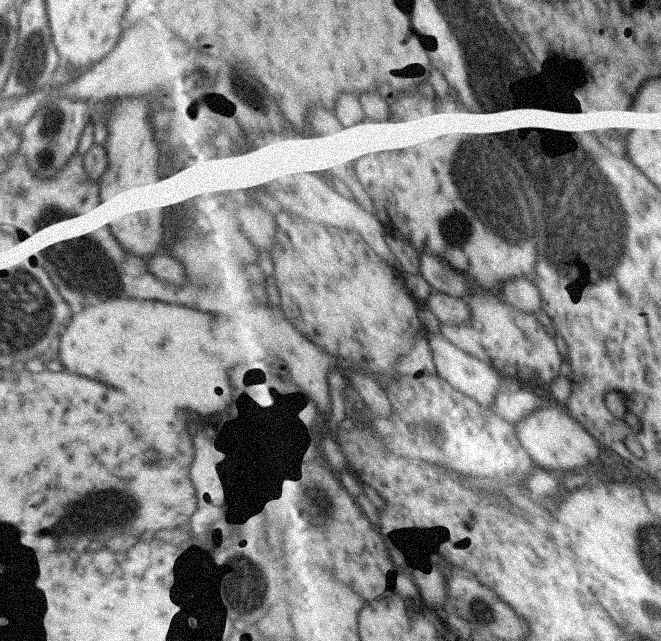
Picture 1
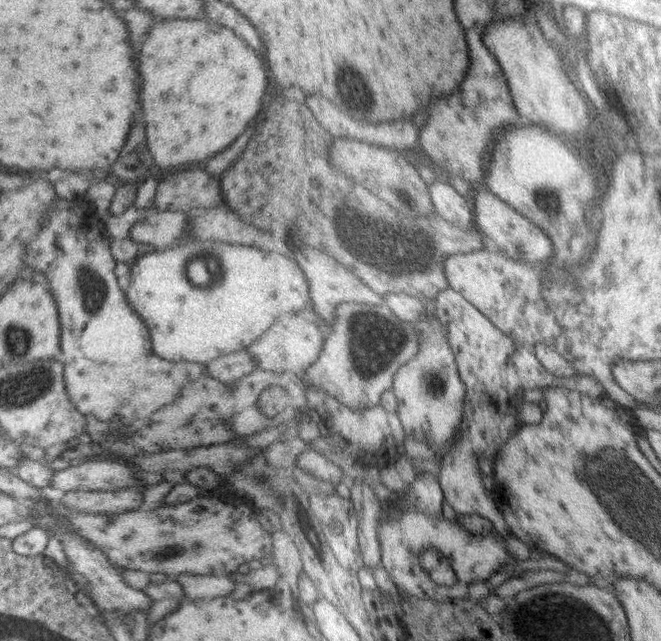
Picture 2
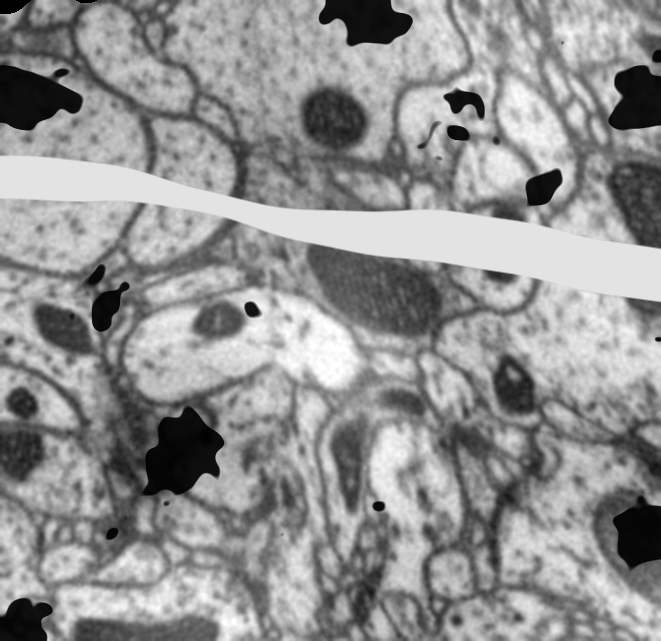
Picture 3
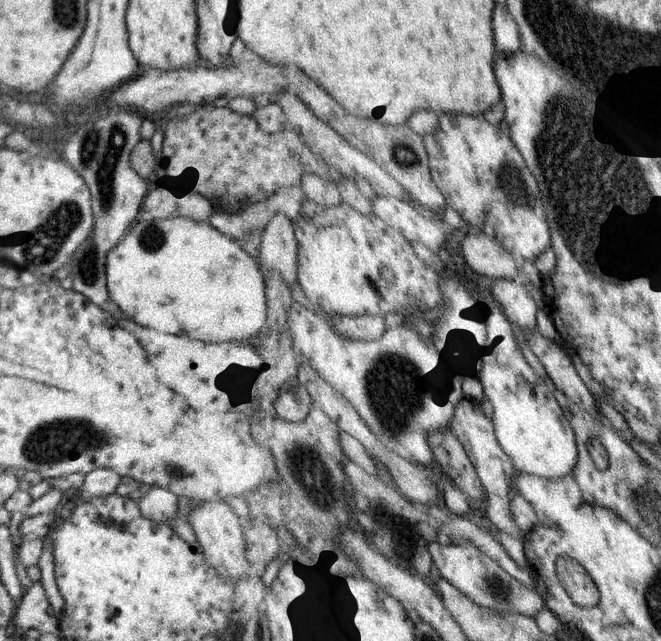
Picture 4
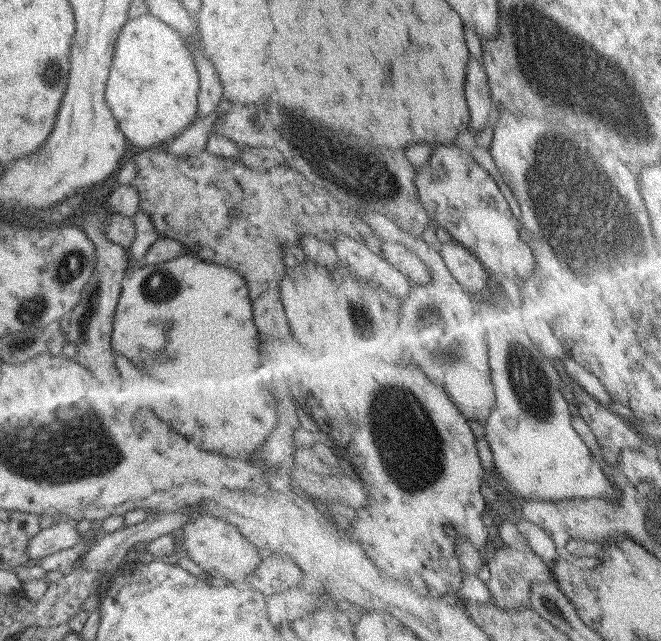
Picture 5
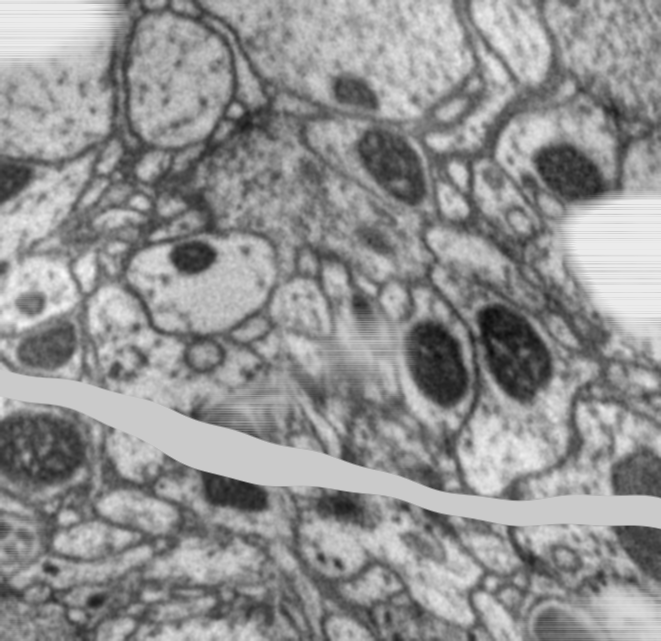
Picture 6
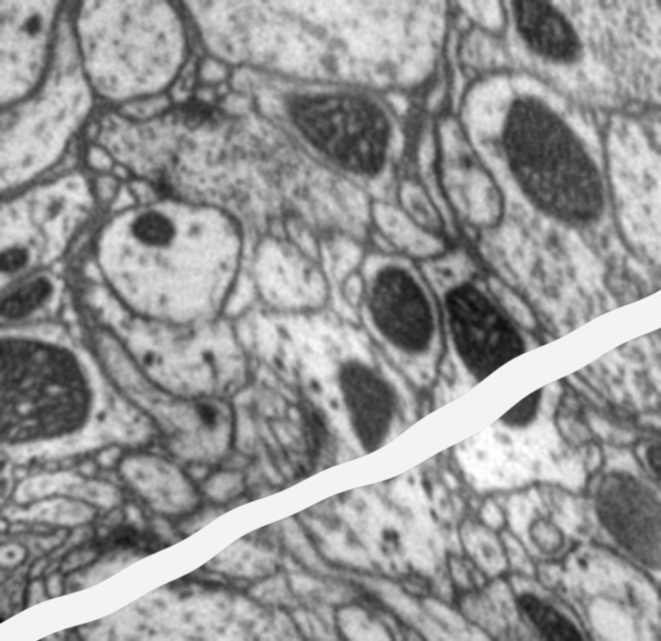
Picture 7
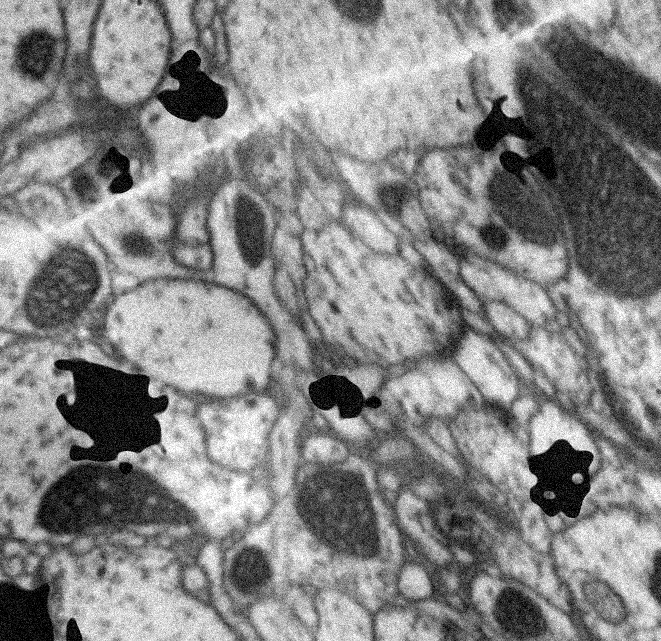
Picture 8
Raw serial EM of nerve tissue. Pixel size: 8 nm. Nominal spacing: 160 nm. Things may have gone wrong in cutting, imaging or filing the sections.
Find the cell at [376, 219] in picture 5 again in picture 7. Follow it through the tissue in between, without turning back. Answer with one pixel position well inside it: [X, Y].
[401, 310]

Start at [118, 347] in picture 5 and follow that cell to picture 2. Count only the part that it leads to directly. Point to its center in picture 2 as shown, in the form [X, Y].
[188, 323]

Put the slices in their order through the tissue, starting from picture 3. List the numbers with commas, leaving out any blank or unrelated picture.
3, 2, 6, 7, 5, 4, 8, 1

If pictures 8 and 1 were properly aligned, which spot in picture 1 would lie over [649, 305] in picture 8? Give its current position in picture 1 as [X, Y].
[608, 278]

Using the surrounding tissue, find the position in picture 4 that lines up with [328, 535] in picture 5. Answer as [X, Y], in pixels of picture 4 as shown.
[304, 497]

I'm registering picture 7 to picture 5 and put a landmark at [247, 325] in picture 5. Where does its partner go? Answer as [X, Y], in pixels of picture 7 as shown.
[230, 281]

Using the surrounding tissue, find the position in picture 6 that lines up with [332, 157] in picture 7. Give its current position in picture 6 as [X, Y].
[366, 186]

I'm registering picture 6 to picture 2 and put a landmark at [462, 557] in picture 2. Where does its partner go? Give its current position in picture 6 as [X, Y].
[473, 564]

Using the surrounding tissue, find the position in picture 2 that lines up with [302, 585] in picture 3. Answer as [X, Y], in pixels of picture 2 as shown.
[309, 501]

